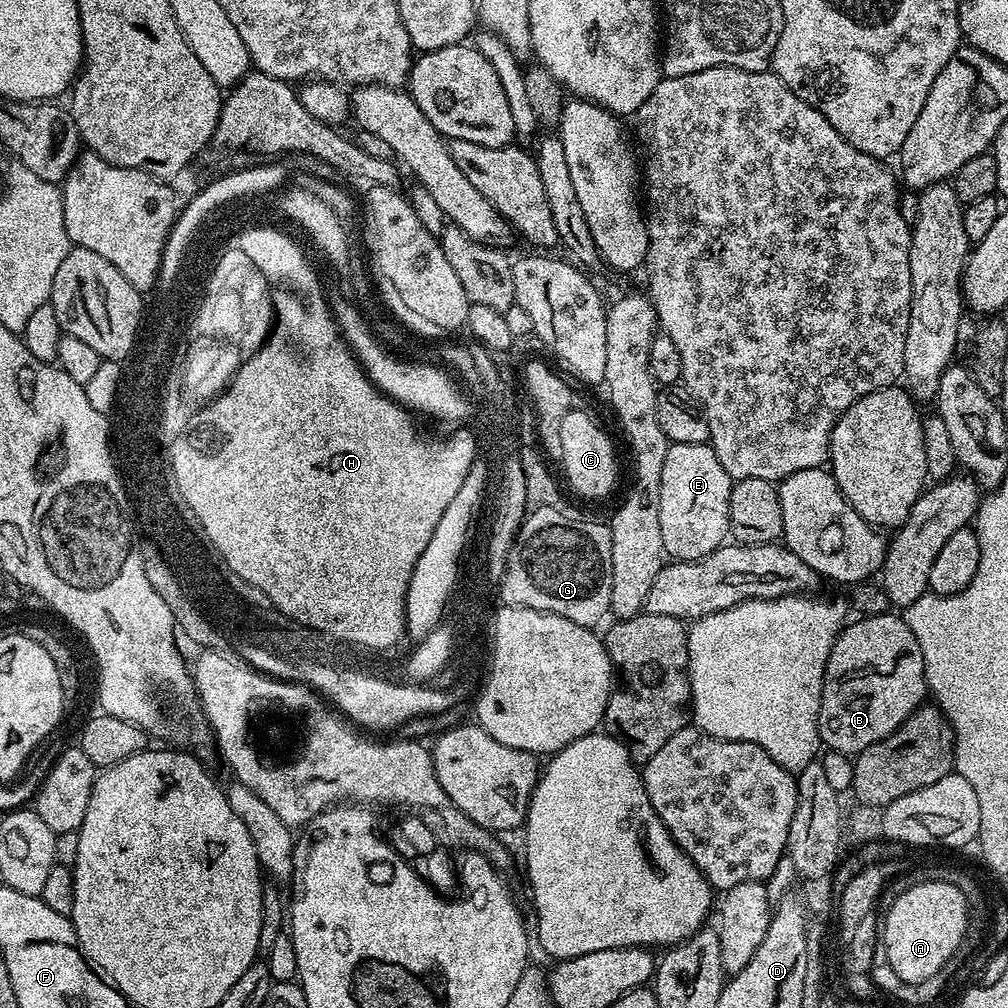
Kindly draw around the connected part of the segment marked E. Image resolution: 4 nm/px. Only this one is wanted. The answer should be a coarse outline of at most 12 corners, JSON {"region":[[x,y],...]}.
{"region":[[669,443],[658,522],[673,561],[729,539],[711,443]]}

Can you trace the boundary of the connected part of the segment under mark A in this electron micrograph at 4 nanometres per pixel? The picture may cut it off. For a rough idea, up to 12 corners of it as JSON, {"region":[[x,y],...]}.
{"region":[[946,881],[887,905],[882,946],[901,984],[938,974],[964,940],[968,904]]}

